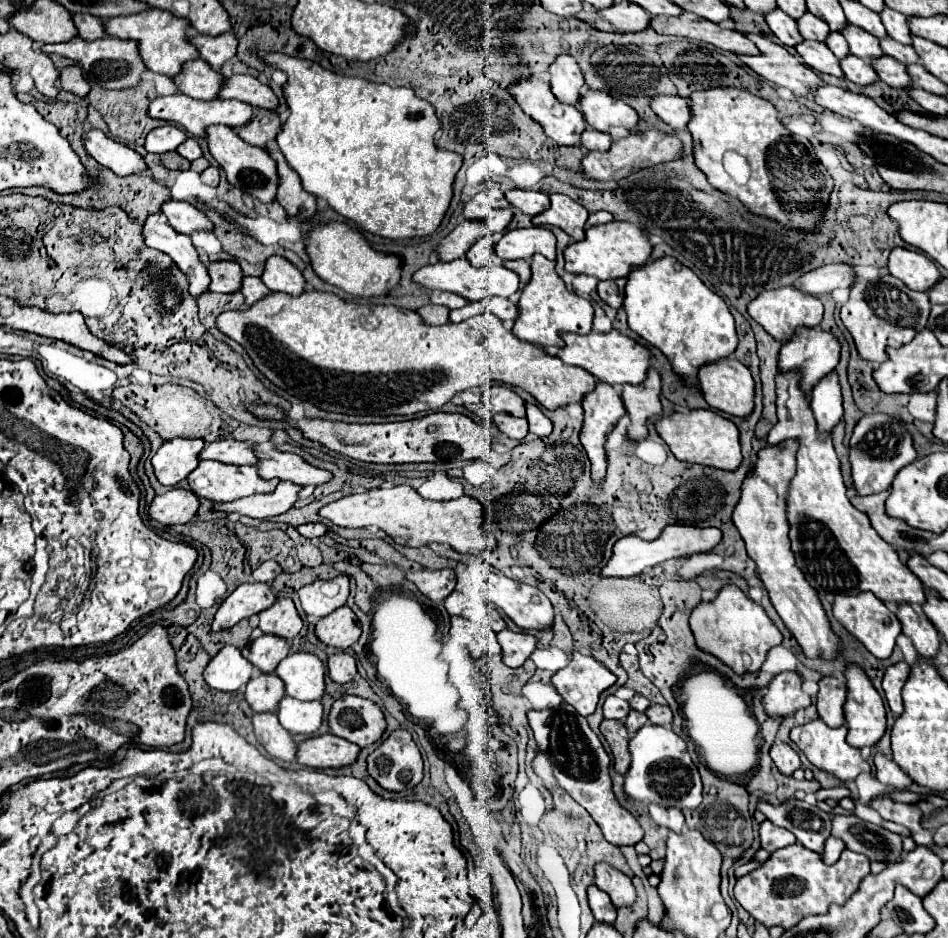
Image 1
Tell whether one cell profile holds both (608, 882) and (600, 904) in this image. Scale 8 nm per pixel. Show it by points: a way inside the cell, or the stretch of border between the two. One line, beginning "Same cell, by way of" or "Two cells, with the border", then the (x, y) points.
Two cells, with the border (594, 883), (598, 886), (598, 889), (606, 892), (606, 895), (610, 896), (613, 904), (618, 907)

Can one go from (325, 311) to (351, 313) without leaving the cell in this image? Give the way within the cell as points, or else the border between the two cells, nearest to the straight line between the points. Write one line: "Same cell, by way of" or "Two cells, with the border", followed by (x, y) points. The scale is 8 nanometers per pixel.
Same cell, by way of (336, 313)

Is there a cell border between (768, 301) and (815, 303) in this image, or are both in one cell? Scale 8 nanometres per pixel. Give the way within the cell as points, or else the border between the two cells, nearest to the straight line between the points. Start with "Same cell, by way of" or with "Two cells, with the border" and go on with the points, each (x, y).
Same cell, by way of (805, 301)

